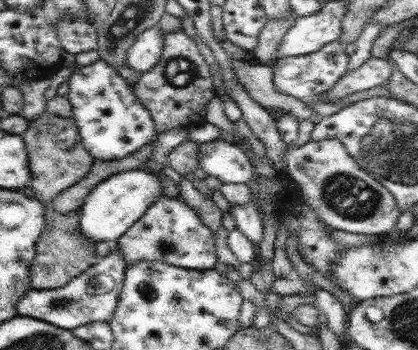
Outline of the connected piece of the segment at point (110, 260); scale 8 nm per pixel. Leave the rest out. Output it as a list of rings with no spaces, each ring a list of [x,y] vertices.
[[[117,240],[113,243],[114,248],[110,254],[99,258],[97,263],[64,286],[57,289],[28,289],[18,301],[18,315],[42,319],[68,330],[92,321],[106,321],[110,324],[110,317],[118,305],[118,295],[124,286],[126,270],[124,254],[117,245]]]

